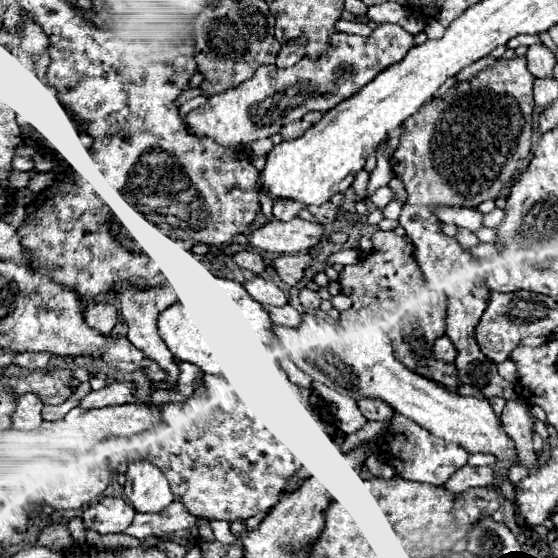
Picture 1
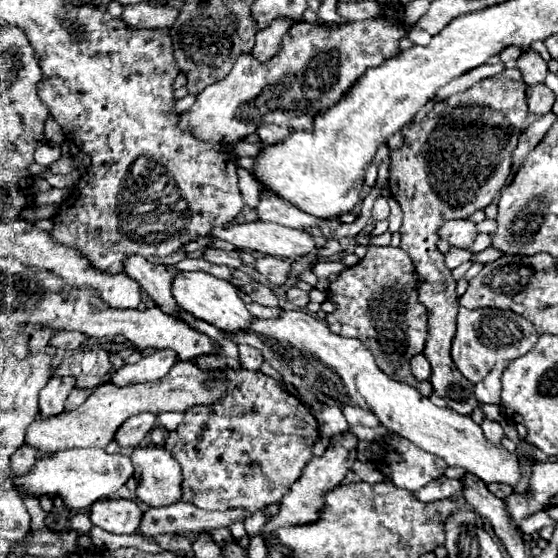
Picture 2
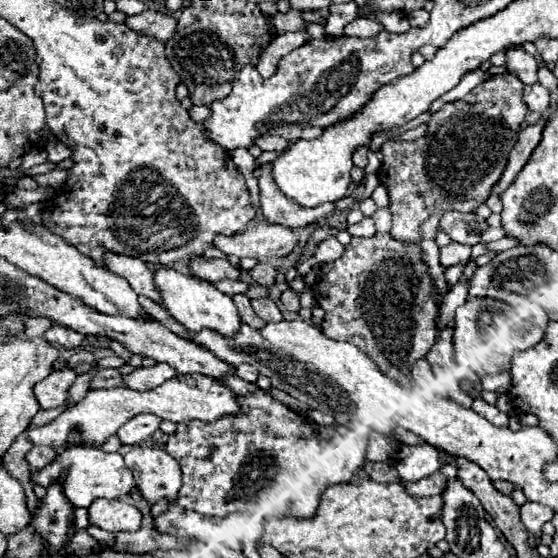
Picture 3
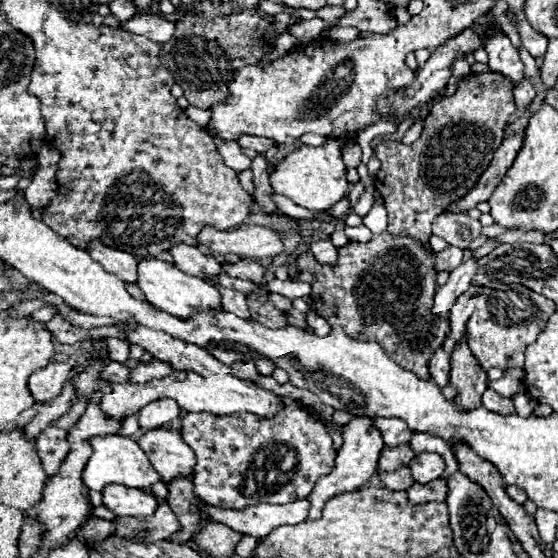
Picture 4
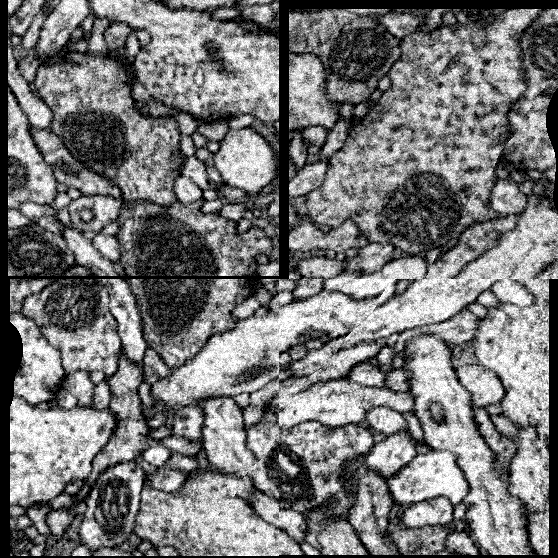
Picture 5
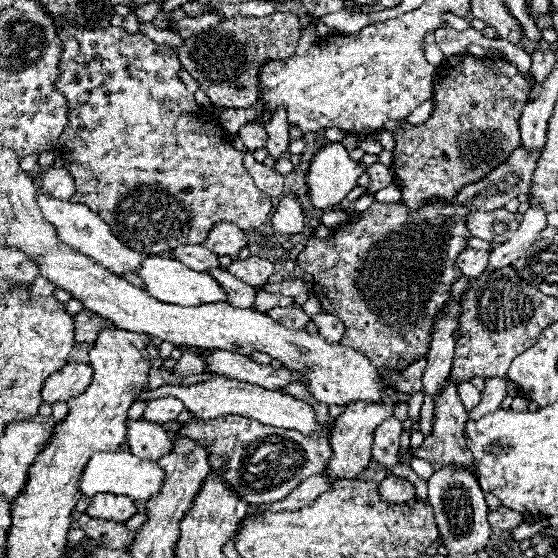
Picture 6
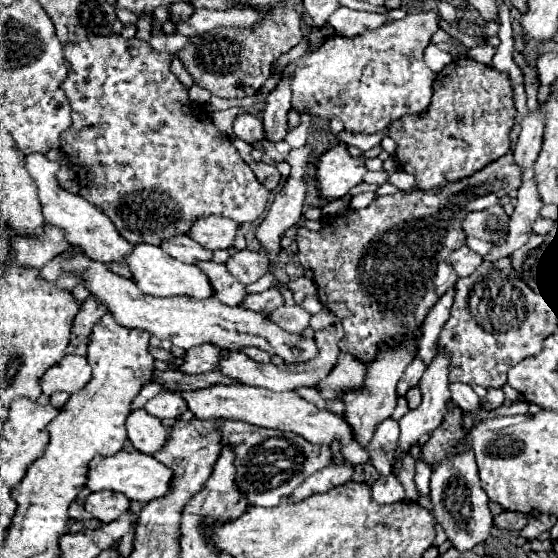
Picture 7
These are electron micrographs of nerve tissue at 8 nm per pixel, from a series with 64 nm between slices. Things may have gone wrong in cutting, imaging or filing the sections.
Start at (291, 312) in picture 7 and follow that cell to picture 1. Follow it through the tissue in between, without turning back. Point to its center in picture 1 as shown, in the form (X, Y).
(263, 291)

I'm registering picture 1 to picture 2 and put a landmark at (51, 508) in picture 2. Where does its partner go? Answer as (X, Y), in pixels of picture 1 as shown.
(47, 504)

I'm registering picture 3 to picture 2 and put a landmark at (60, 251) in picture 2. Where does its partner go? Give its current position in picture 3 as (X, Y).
(45, 249)

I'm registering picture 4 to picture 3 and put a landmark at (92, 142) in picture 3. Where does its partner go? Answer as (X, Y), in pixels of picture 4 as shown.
(85, 143)

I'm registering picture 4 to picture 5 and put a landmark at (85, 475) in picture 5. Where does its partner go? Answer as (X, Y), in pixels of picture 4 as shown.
(503, 485)

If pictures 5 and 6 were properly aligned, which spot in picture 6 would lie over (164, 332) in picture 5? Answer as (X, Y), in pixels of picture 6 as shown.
(409, 341)

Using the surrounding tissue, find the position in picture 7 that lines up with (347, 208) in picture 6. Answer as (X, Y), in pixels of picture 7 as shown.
(346, 206)

